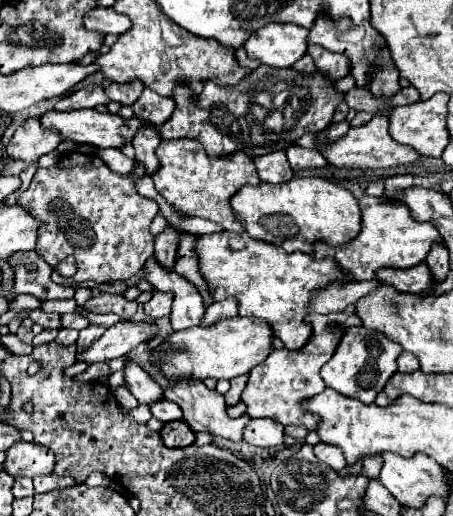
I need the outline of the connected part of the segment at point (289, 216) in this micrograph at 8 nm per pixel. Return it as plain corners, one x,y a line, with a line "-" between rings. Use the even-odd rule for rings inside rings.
293,177
287,183
261,183
257,187
243,185
233,197
231,207
253,239
261,239
283,247
287,253
311,253
313,241
327,241
333,245
349,243
361,227
359,201
343,187
321,177

